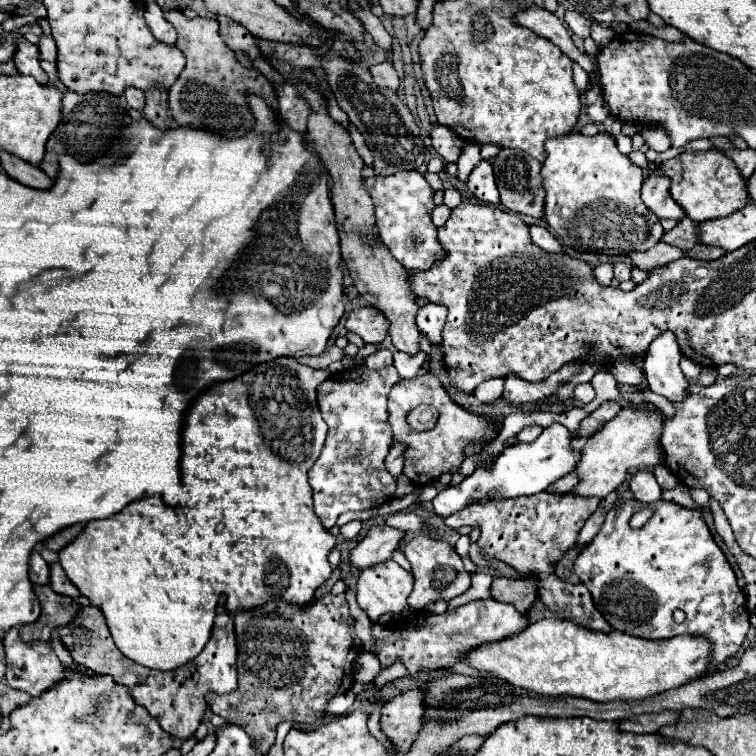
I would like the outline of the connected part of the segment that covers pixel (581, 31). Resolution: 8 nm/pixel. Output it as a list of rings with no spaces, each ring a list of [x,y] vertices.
[[[566,11],[566,15],[564,15],[564,21],[566,21],[568,29],[570,29],[572,33],[576,33],[578,37],[582,37],[582,39],[590,37],[592,19],[586,19],[584,15],[580,15],[580,13],[576,13],[576,11]]]

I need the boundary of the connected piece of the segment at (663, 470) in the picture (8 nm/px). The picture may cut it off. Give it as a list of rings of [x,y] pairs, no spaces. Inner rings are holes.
[[[656,465],[652,473],[654,473],[656,481],[660,483],[660,487],[664,487],[664,489],[672,489],[678,485],[678,479],[674,477],[674,473],[666,465]]]

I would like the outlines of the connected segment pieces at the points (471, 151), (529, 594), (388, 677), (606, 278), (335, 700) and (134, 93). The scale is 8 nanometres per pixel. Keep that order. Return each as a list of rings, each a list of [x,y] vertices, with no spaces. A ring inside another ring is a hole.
[[[466,141],[466,147],[462,149],[462,155],[460,155],[460,159],[458,159],[458,179],[462,181],[462,183],[466,183],[466,179],[468,179],[468,175],[472,173],[472,169],[476,167],[476,163],[480,163],[480,145],[476,145],[476,143],[468,143]]]
[[[494,579],[492,587],[490,587],[490,595],[496,601],[502,603],[512,603],[516,607],[516,611],[520,611],[522,615],[528,611],[528,607],[534,603],[536,599],[536,583],[534,579]]]
[[[396,661],[394,665],[382,669],[374,679],[376,691],[379,692],[386,683],[391,682],[393,679],[406,676],[406,673],[406,668],[401,661]]]
[[[612,263],[598,265],[598,267],[594,269],[594,275],[596,275],[598,283],[602,283],[602,285],[610,285],[610,281],[612,281],[612,277],[614,277],[614,265],[612,265]]]
[[[352,691],[344,693],[344,695],[336,695],[326,703],[324,715],[326,717],[340,717],[340,715],[348,715],[352,711],[352,707],[356,705],[356,695],[352,695]]]
[[[128,87],[128,89],[124,91],[124,97],[126,97],[126,101],[128,101],[128,105],[130,105],[132,109],[136,109],[136,111],[142,113],[142,109],[144,109],[144,93],[142,93],[140,89]]]

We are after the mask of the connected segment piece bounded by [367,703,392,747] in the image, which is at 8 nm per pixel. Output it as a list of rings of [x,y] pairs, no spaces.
[[[375,703],[374,704],[374,712],[370,715],[368,720],[368,729],[370,733],[374,735],[380,742],[384,743],[387,747],[389,747],[392,742],[389,738],[381,731],[380,728],[380,710],[382,708],[383,703]]]

